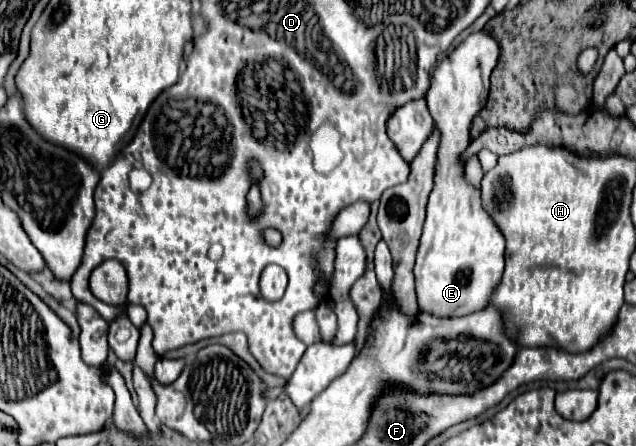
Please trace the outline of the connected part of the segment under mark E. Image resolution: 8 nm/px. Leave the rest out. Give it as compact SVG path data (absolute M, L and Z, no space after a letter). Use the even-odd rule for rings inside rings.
M471 34L437 66L425 96L429 112L441 130L441 144L435 186L429 194L427 218L413 272L419 310L435 316L465 316L483 310L503 274L505 240L487 212L483 212L479 190L463 180L463 164L459 162L459 154L469 144L469 124L487 100L489 76L497 64L497 56L499 46L489 34Z

